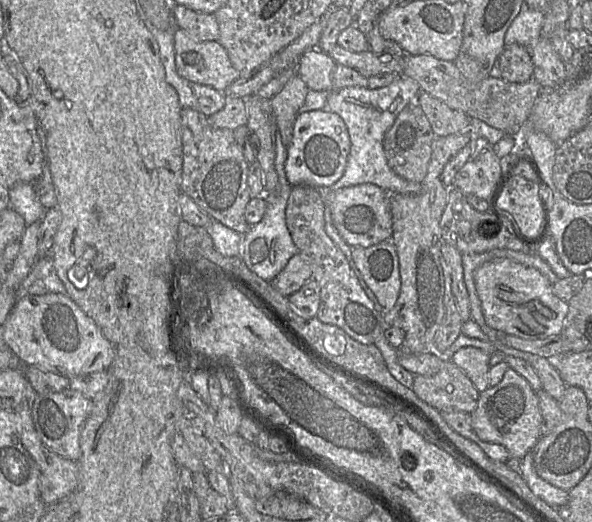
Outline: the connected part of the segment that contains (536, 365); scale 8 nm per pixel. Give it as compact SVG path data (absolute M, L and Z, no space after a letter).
M501 342L492 343L496 350L503 352L505 356L512 356L528 362L536 371L542 389L556 401L559 401L562 398L567 386L560 377L558 370L547 358L507 347Z

